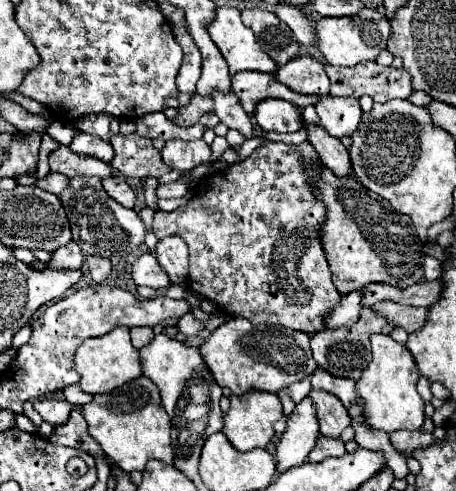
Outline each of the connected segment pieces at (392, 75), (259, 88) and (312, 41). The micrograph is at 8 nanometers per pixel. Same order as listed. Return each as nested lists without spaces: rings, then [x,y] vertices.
[[[374,61],[358,63],[356,67],[332,67],[324,65],[330,77],[330,95],[336,97],[362,97],[370,95],[376,103],[390,99],[406,99],[412,93],[408,71],[382,67]]]
[[[244,71],[240,75],[232,75],[232,91],[234,95],[238,95],[240,105],[248,115],[254,113],[254,107],[258,101],[268,97],[296,103],[302,109],[308,105],[315,105],[320,98],[316,95],[294,93],[292,89],[276,81],[270,73],[260,73],[260,71]]]
[[[280,1],[274,9],[274,15],[284,21],[296,35],[298,43],[300,45],[306,45],[308,49],[314,49],[316,47],[316,35],[314,35],[314,29],[310,25],[310,19],[300,11],[300,7],[294,7],[290,3],[284,3]]]

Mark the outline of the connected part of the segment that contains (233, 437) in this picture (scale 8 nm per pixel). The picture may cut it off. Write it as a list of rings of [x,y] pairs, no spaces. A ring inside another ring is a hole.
[[[252,391],[242,397],[230,395],[230,409],[222,417],[224,419],[222,433],[228,437],[228,441],[232,443],[234,449],[244,453],[244,451],[256,449],[256,447],[266,447],[270,443],[270,439],[274,437],[274,423],[282,417],[284,417],[284,413],[282,413],[280,399],[274,393]]]

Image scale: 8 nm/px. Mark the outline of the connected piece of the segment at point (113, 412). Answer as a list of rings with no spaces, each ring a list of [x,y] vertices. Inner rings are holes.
[[[144,375],[120,389],[96,395],[88,405],[84,405],[82,415],[88,423],[88,433],[122,471],[144,471],[150,459],[172,463],[174,449],[170,441],[170,417],[162,407],[158,387]]]

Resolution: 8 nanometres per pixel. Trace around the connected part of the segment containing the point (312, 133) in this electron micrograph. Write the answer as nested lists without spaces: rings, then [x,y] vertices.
[[[302,121],[302,123],[304,123],[304,129],[308,133],[308,143],[314,147],[320,161],[330,171],[334,171],[334,175],[352,175],[348,149],[336,137],[328,135],[328,131],[324,131],[322,127],[310,125],[306,121]]]

